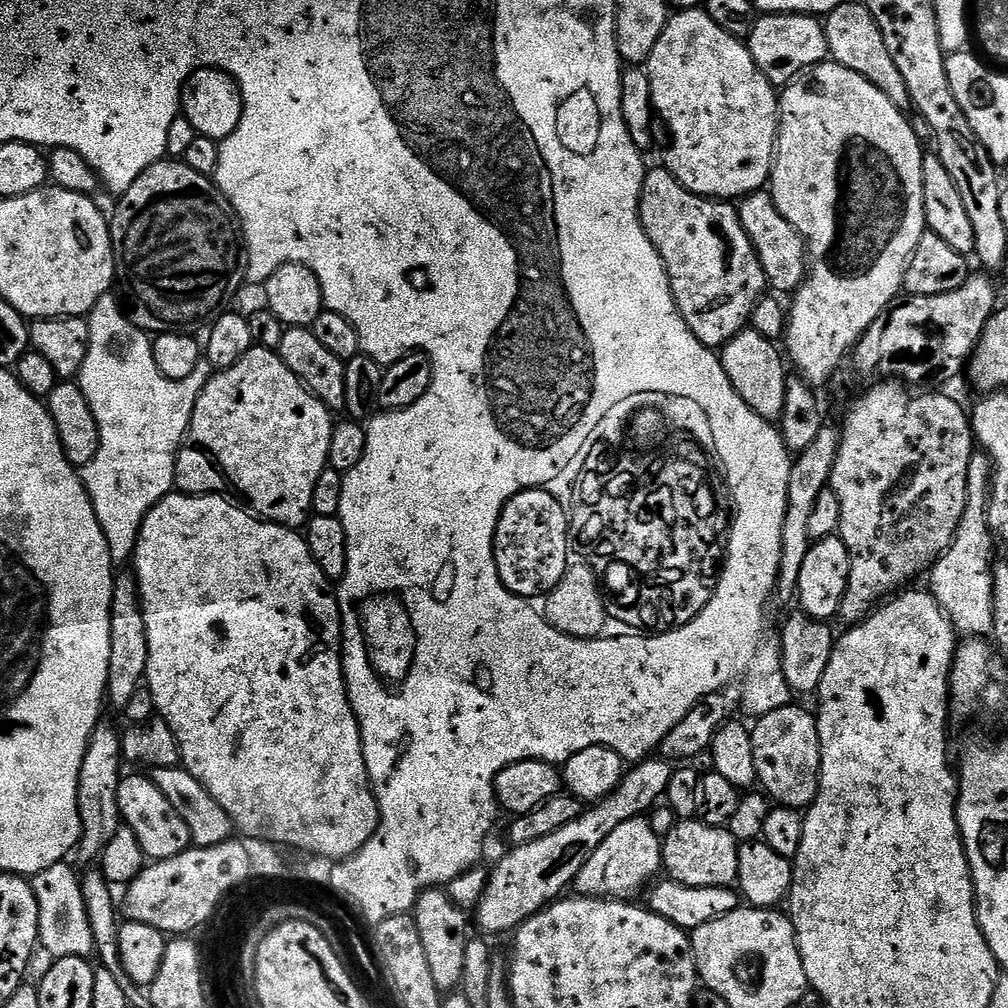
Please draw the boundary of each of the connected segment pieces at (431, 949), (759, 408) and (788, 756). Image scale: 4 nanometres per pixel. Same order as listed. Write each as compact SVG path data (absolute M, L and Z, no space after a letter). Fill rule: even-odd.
M435 886L420 893L414 909L415 916L414 931L422 938L422 947L426 950L426 963L430 966L430 975L434 982L444 994L459 989L465 965L468 924L470 928L469 913L459 908L448 896L447 891Z
M749 326L732 337L719 353L726 378L730 378L734 390L738 390L738 398L742 398L742 402L746 402L754 414L773 422L779 421L786 406L786 382L790 375L781 349L779 352L776 348L779 347L773 341L762 338L762 334Z
M795 703L778 710L767 710L757 724L751 725L754 762L759 787L769 801L785 808L807 809L814 802L820 785L820 735L816 716Z

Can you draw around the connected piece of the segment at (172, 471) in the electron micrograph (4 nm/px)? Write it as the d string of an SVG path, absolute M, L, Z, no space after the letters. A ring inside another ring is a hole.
M111 295L103 296L86 317L88 353L80 367L78 383L82 394L86 394L86 402L90 402L90 410L94 410L100 449L98 454L94 454L94 458L90 458L90 462L83 464L79 473L94 506L98 526L102 526L102 534L106 534L112 563L120 566L131 561L144 515L173 491L176 483L176 453L180 451L184 435L193 425L194 406L214 369L211 364L202 362L194 366L194 374L190 374L190 378L166 378L162 370L158 370L158 362L154 362L149 333L141 332L122 311L121 305L112 299Z

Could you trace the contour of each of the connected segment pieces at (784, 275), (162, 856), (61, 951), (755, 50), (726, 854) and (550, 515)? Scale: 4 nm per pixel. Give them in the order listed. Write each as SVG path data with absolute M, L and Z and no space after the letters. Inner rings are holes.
M768 190L752 192L749 196L743 197L739 201L738 211L740 214L740 225L742 230L750 238L750 242L756 251L756 257L760 263L759 271L764 273L767 287L776 294L795 293L796 289L804 283L806 279L806 240L789 220L782 218L776 203L772 201L772 193Z
M144 774L136 775L140 776L125 775L120 782L118 806L123 823L134 834L134 838L138 838L149 861L165 860L182 854L192 844L186 822L182 822L178 810L166 802L166 794L154 786L151 778Z
M61 862L31 877L30 883L40 911L39 947L44 947L49 952L49 957L57 960L91 957L96 943L90 930L90 920L86 914L78 872L76 876L75 870L68 862Z
M773 12L764 14L752 27L746 43L758 70L773 86L783 86L795 80L801 72L829 59L823 23L817 17L802 12Z
M680 818L662 837L662 868L667 879L677 880L688 888L727 888L736 884L739 849L740 844L730 835L727 827L715 828L695 818Z
M524 494L508 502L500 512L492 549L503 584L515 596L527 600L548 595L561 582L570 565L572 547L567 538L572 531L565 525L558 504L546 494Z

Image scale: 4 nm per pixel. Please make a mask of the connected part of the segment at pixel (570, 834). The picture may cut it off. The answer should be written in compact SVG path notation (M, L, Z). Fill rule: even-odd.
M649 758L633 763L625 771L624 778L618 787L605 800L597 800L591 806L585 807L580 816L566 822L566 826L562 826L562 830L554 830L554 834L546 834L546 838L538 838L538 842L515 845L511 849L513 852L506 853L497 862L496 869L488 872L484 893L474 909L475 927L477 924L482 930L481 933L489 932L492 936L498 935L499 932L512 934L522 922L526 922L534 914L547 908L549 904L561 899L565 895L564 887L567 884L569 887L575 881L576 875L580 873L582 866L590 858L590 854L594 854L594 850L598 850L598 846L602 846L605 838L614 834L614 830L618 830L618 826L622 826L622 822L635 820L651 813L652 809L665 799L672 781L673 771L673 761L667 758Z

